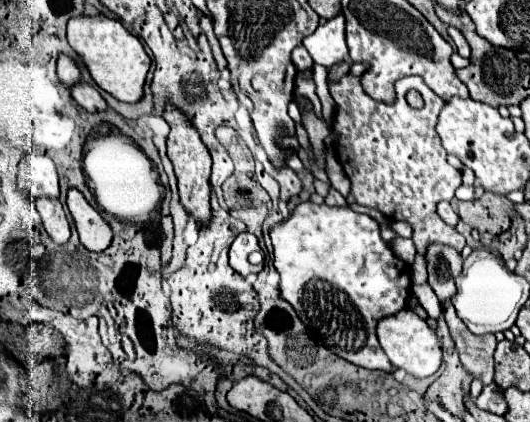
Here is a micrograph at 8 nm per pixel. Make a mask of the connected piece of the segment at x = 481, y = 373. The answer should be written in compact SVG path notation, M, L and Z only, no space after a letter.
M445 306L445 320L451 332L451 338L455 342L455 348L459 352L463 368L473 376L479 378L485 386L493 382L493 352L497 346L495 334L475 336L473 332L467 332L467 326L459 320L455 308Z

